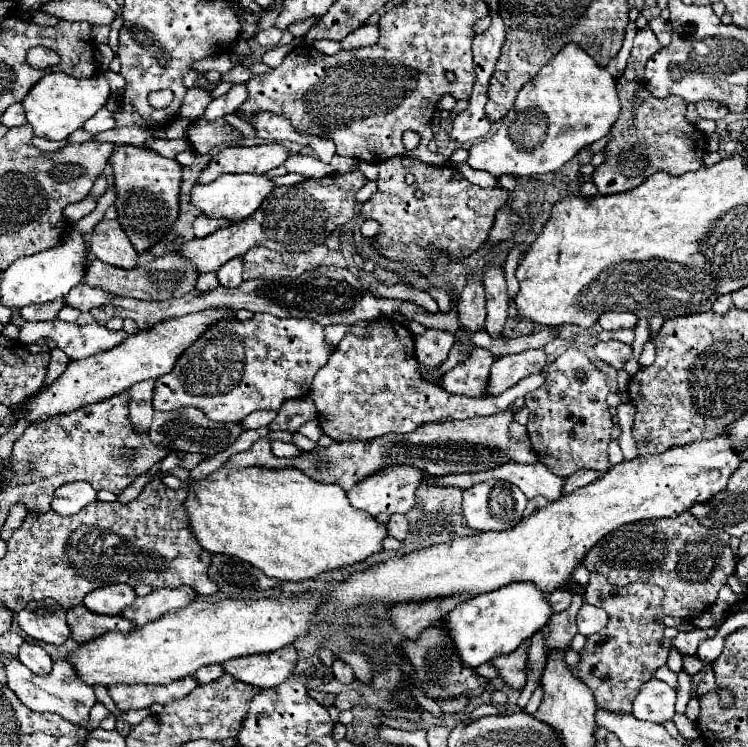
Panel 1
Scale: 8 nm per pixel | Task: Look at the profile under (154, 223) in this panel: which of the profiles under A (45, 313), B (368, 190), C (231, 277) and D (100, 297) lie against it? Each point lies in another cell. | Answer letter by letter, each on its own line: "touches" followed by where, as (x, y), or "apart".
A: apart
B: apart
C: apart
D: apart

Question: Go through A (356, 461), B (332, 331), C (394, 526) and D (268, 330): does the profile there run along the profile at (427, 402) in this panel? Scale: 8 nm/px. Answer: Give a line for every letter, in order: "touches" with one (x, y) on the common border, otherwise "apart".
A: touches (386, 433)
B: touches (340, 340)
C: apart
D: touches (318, 371)

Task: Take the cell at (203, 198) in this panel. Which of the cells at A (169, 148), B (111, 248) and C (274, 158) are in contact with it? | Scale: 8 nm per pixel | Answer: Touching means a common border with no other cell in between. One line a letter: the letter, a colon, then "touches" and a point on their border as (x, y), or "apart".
A: apart
B: apart
C: touches (231, 173)

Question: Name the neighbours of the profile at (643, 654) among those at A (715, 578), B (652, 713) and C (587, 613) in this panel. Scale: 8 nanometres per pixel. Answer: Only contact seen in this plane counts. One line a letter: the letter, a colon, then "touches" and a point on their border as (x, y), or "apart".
A: touches (634, 582)
B: touches (638, 693)
C: touches (606, 614)

